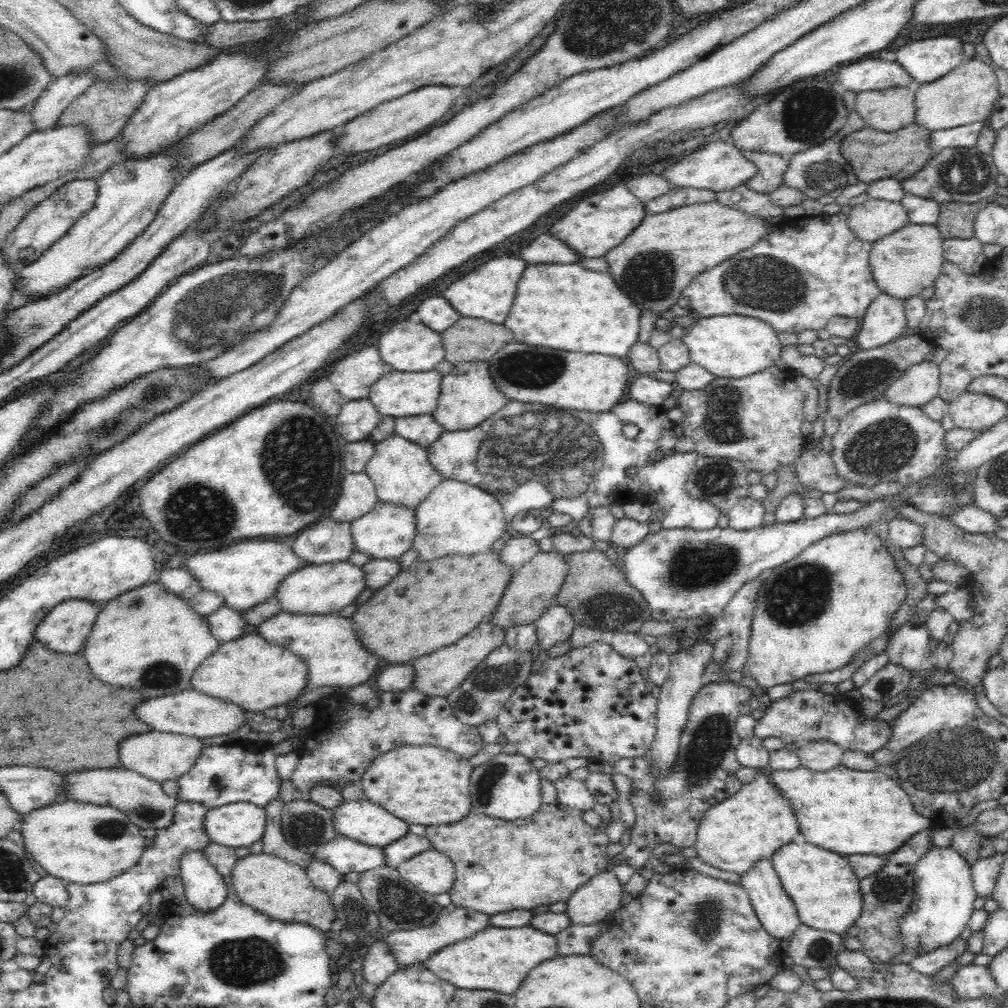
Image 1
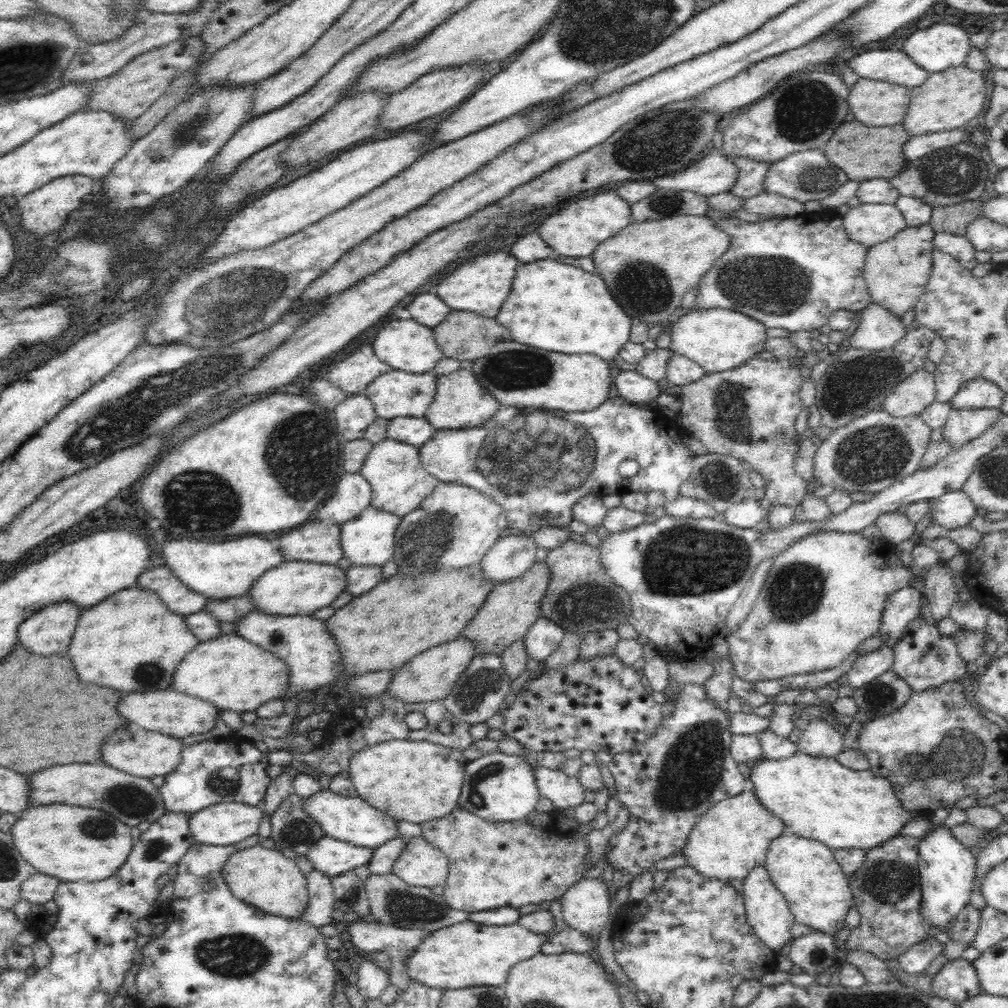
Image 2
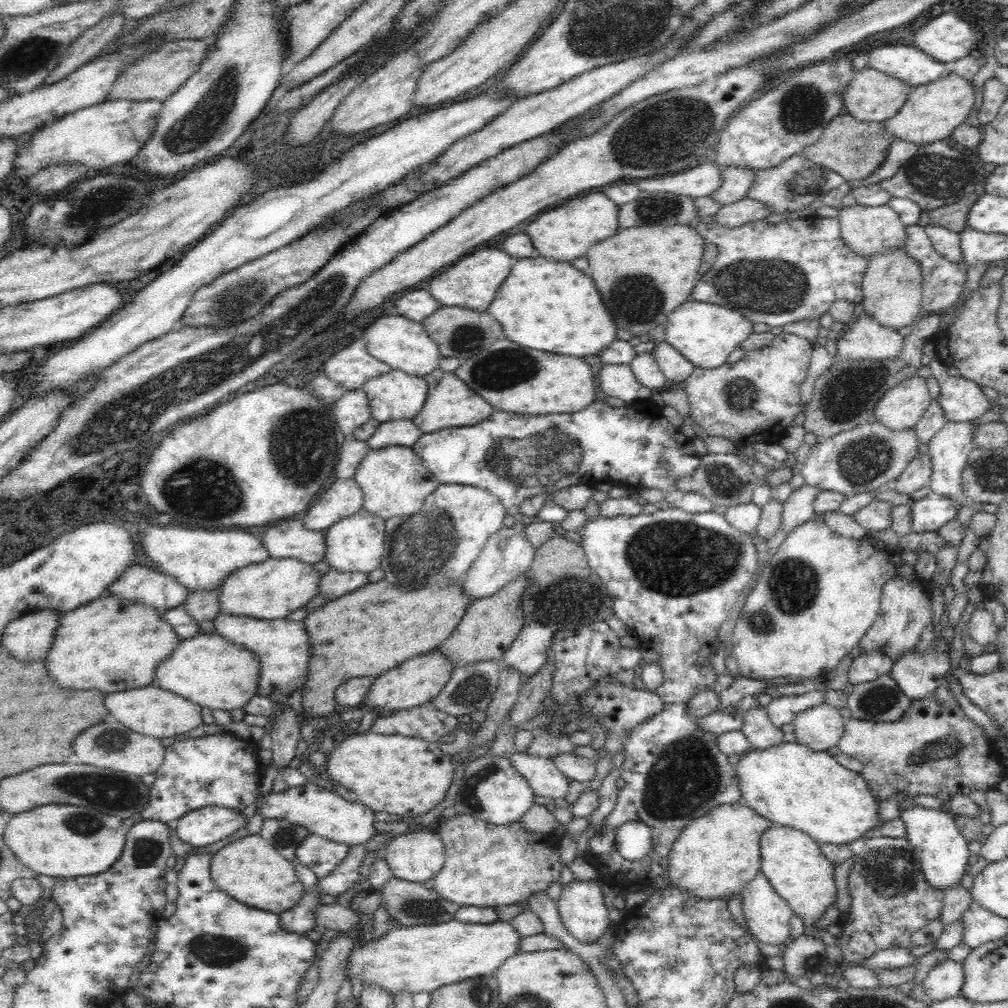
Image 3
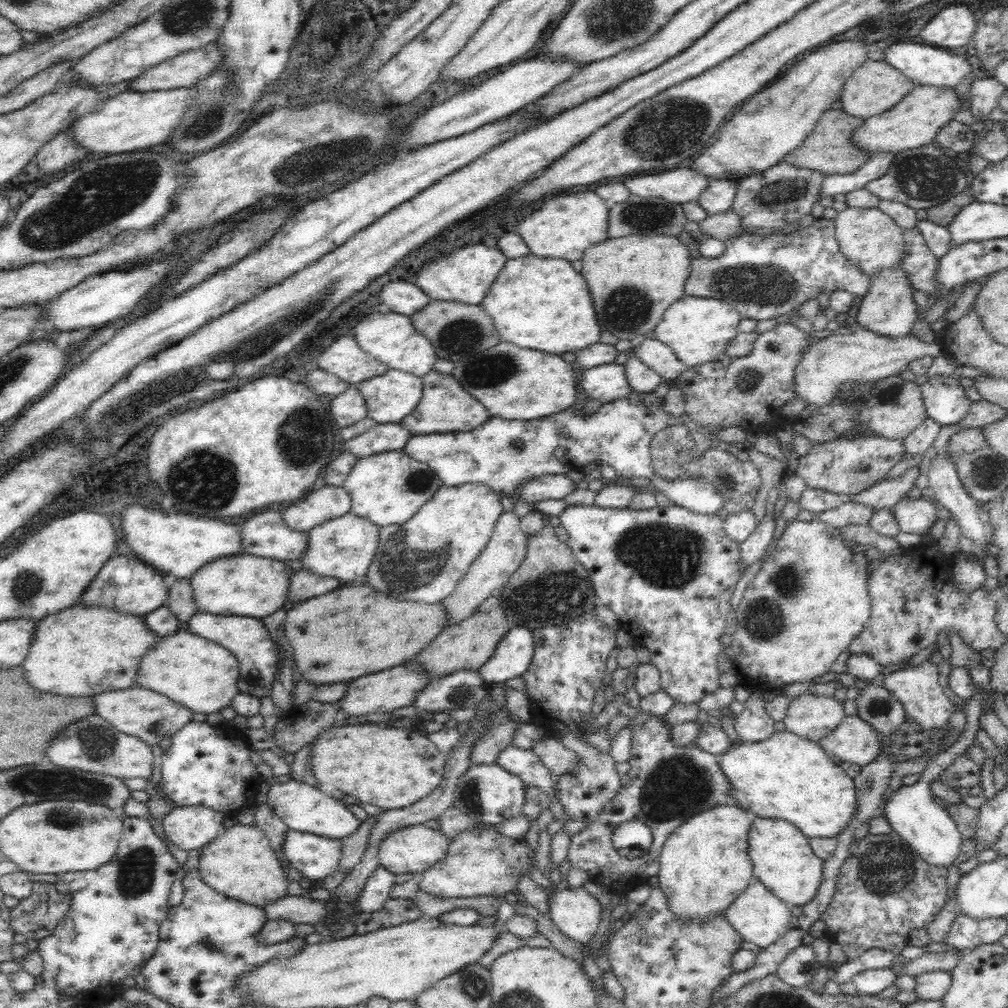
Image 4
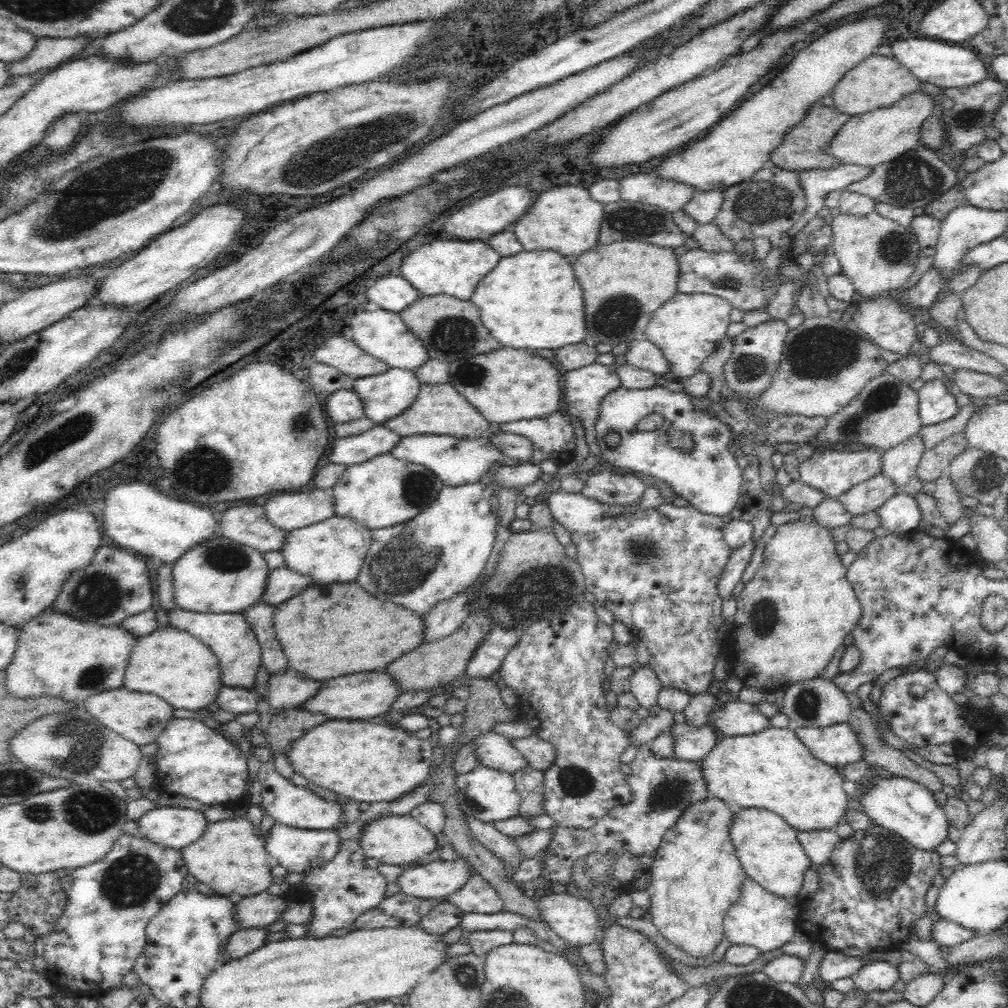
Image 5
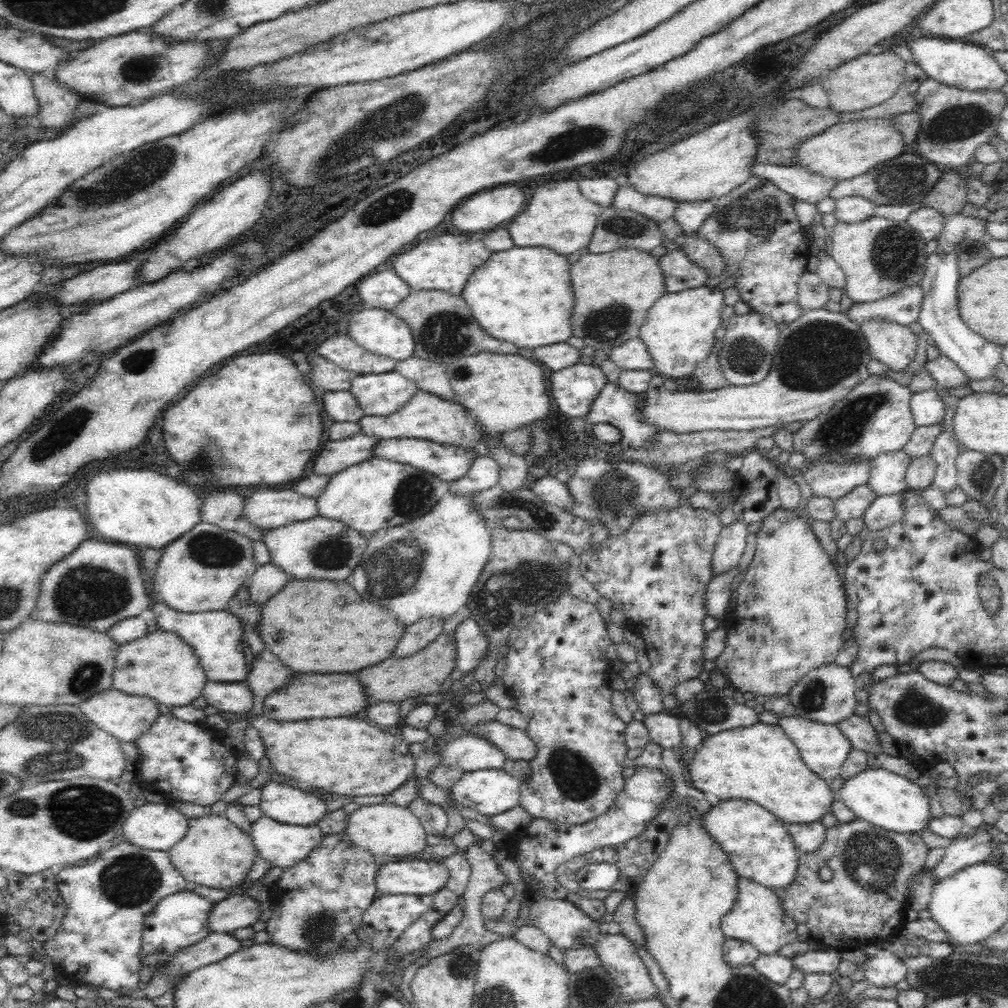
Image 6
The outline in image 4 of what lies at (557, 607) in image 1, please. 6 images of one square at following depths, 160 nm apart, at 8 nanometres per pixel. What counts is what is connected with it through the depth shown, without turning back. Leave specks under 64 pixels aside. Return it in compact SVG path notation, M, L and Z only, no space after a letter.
M510 627L492 656L478 668L478 675L485 683L501 683L516 678L528 668L534 652L532 631L525 627Z

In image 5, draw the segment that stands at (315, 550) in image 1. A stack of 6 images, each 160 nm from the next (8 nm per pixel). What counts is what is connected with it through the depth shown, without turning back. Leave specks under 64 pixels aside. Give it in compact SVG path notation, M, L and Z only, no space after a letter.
M235 502L226 504L226 510L218 512L217 520L219 520L217 532L222 536L233 540L233 542L247 545L251 548L256 548L260 553L280 551L285 544L284 536L286 531L276 528L267 519L264 513L263 506L258 503L258 506L244 506L244 502Z

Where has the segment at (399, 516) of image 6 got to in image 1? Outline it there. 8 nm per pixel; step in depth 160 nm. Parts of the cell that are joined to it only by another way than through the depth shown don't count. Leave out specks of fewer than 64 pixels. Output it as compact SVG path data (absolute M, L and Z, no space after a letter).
M398 435L375 442L372 458L366 463L364 472L375 485L378 501L409 510L416 510L432 490L443 482L440 473L428 464L426 449Z

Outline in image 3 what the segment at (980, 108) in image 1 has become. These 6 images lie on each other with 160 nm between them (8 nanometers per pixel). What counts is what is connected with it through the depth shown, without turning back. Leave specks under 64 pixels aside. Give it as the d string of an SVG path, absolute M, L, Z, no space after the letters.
M953 73L948 78L912 87L902 108L892 118L883 120L882 127L892 137L893 142L922 146L943 141L967 117L974 104L974 93L975 90L968 81Z

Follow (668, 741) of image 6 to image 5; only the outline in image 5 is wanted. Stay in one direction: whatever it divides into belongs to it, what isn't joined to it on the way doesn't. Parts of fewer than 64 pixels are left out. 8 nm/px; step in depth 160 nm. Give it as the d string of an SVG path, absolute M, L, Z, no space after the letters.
M674 722L668 731L674 737L673 758L680 761L701 761L714 748L720 737L717 730L710 724L698 728L688 726L686 723Z

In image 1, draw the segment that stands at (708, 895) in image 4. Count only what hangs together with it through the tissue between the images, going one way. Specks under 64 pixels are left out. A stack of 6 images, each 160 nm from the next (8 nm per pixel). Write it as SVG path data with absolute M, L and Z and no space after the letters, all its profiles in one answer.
M762 770L752 782L743 784L734 795L722 800L716 806L708 808L700 826L698 826L694 846L696 847L697 857L702 862L706 862L714 868L732 871L742 876L759 860L770 859L776 848L780 848L780 846L798 838L798 823L790 803L780 795L780 791L776 791L776 787L772 786L772 781L768 777L768 770Z

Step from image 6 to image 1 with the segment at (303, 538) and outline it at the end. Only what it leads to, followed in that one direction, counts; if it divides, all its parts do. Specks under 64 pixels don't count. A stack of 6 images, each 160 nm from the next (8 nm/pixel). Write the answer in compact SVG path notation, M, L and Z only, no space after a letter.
M378 501L365 516L354 520L350 527L355 551L370 555L371 559L376 560L398 559L411 550L414 530L416 530L415 510L394 504L383 504L382 501Z

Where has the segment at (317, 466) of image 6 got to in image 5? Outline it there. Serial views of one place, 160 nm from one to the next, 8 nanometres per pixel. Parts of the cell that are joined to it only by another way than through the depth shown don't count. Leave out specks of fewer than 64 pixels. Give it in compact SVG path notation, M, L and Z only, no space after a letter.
M376 425L354 436L336 437L328 459L332 464L346 466L368 462L375 456L388 453L400 442L400 438L384 425Z

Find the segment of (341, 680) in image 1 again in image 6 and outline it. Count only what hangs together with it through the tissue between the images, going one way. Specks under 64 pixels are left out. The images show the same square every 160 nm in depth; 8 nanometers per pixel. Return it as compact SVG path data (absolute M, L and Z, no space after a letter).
M160 600L153 605L152 610L158 630L172 632L192 647L192 653L204 669L207 680L221 683L244 681L248 670L242 653L243 626L234 613L227 608L206 612L178 612Z

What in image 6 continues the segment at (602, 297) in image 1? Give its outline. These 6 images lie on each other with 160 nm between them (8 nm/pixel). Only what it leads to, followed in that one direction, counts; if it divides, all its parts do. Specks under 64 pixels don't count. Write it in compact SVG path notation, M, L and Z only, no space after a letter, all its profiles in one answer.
M512 246L510 250L493 252L466 280L461 296L468 303L476 322L494 338L516 344L517 347L538 348L564 342L572 336L570 312L574 297L570 286L571 263L565 255L541 246Z

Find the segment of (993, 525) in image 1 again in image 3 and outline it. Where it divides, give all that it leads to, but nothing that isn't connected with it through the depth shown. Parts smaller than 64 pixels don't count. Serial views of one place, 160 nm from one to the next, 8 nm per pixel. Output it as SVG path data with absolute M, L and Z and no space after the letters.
M930 492L925 498L911 502L910 532L937 531L949 520L956 518L959 502Z

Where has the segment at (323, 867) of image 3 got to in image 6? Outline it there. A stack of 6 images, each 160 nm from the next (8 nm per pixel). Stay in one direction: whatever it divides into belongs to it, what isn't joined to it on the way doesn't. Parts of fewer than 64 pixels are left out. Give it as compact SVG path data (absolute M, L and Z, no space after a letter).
M263 814L251 824L249 834L256 855L284 869L304 860L320 844L323 832L316 825L284 824Z

